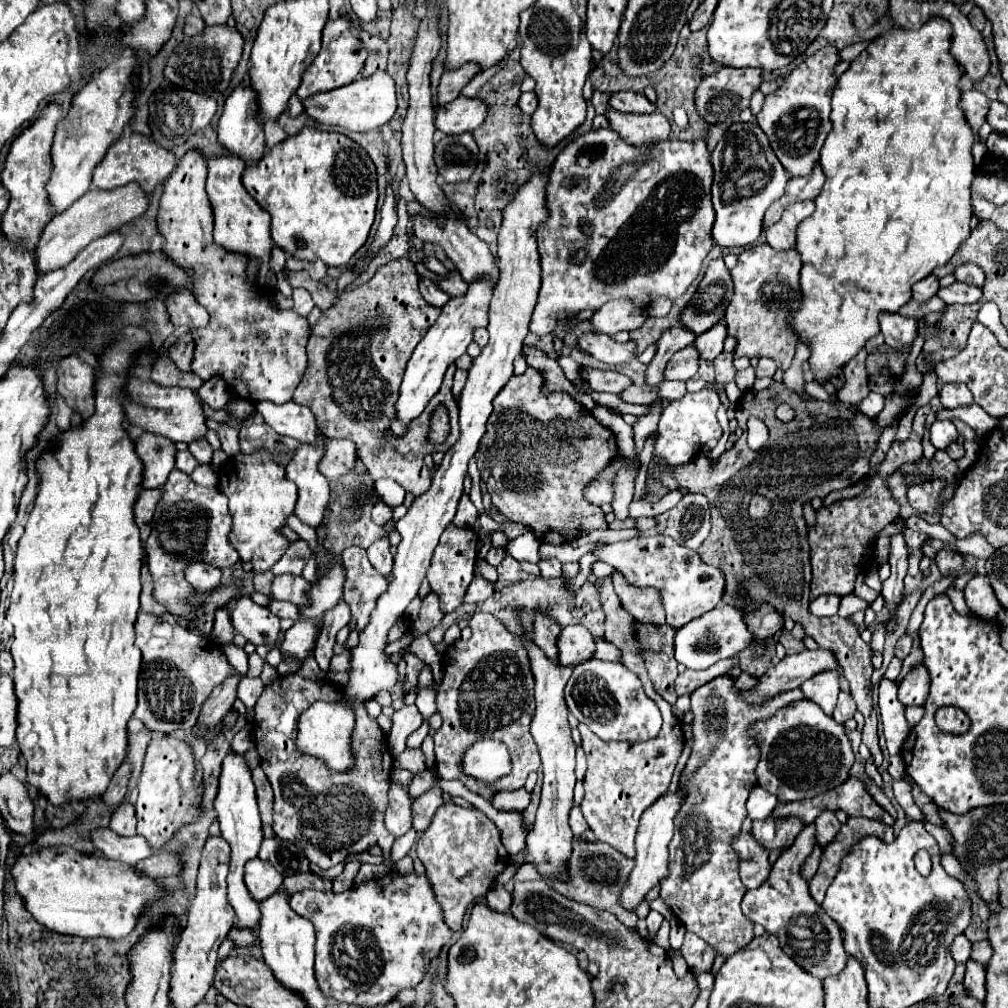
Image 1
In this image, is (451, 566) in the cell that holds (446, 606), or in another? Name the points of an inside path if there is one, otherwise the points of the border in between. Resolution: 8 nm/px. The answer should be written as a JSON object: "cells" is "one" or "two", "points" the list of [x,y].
{"cells":"one","points":[[459,596]]}

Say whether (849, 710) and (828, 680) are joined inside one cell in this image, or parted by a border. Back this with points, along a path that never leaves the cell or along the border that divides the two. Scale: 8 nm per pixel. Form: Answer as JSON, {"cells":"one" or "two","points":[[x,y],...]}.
{"cells":"two","points":[[832,716],[834,708],[836,707],[838,701],[839,693],[842,691]]}

